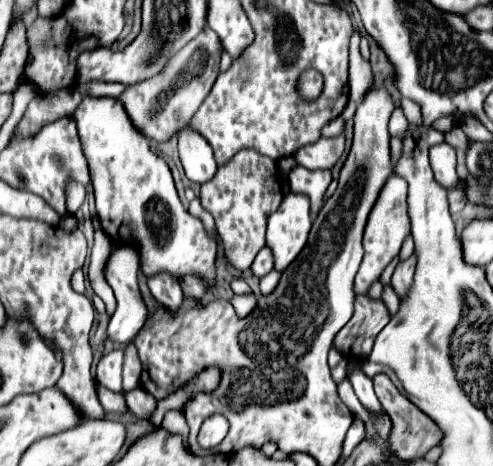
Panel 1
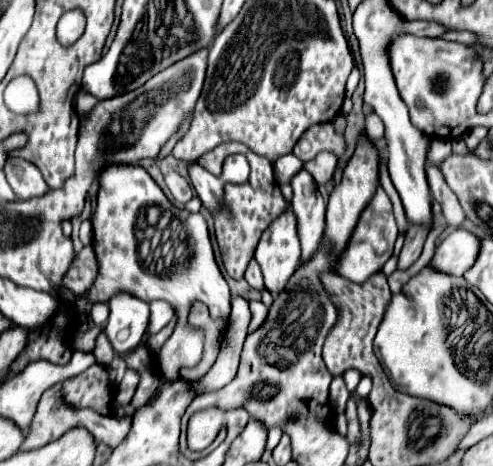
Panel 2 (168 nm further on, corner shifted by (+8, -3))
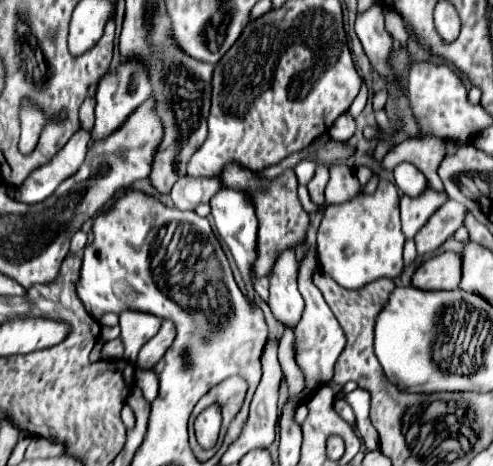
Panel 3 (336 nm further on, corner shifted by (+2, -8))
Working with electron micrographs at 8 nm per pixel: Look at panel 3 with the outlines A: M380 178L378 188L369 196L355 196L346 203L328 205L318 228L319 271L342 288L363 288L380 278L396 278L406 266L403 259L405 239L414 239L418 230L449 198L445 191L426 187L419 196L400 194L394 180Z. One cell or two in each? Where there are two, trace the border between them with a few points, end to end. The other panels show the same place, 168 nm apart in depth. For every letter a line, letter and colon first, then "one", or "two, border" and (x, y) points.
A: two, border (401, 194), (398, 200), (399, 218), (401, 232), (405, 238)

